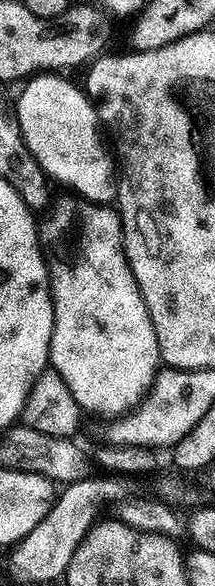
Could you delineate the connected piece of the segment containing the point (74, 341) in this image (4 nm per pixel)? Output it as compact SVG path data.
M55 196L50 201L44 216L38 221L38 242L42 244L43 250L49 258L48 268L50 271L50 296L54 299L54 330L50 340L50 359L49 364L68 383L68 391L76 399L76 403L84 411L94 411L96 413L114 413L110 415L120 415L134 407L150 390L154 383L154 374L160 368L160 358L158 355L158 340L156 331L152 327L152 319L148 315L148 307L140 295L140 287L132 275L132 267L126 258L126 252L122 246L122 218L117 208L110 205L96 205L93 203L83 204L77 196L70 197Z

